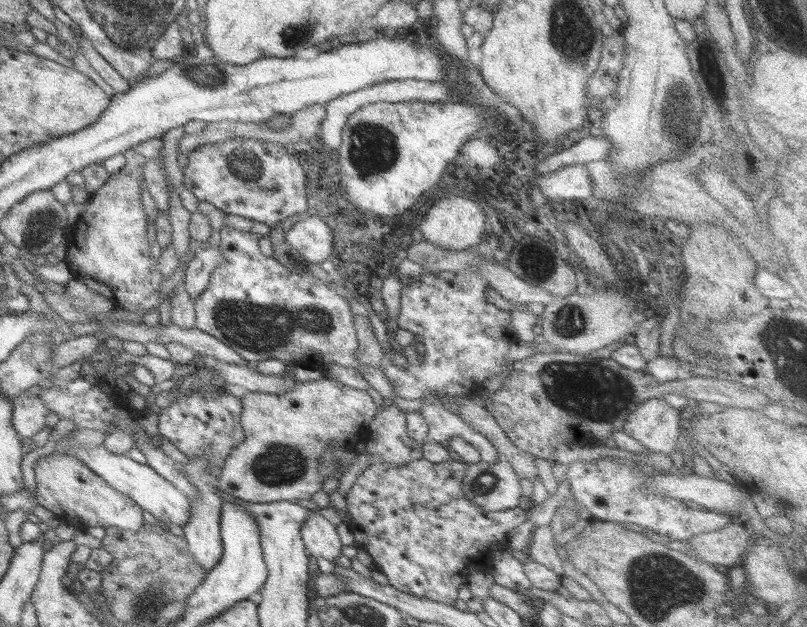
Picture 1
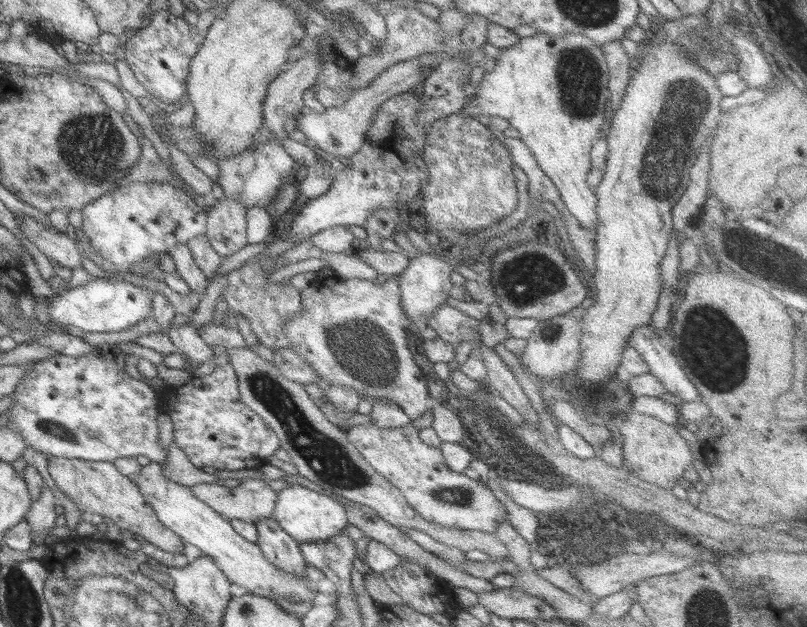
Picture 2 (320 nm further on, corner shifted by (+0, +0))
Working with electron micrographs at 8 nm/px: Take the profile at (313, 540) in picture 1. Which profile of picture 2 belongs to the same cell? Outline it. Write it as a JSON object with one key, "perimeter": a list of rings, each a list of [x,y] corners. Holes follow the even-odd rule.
{"perimeter":[[[298,485],[282,489],[276,486],[276,500],[270,518],[296,543],[330,539],[331,536],[343,532],[348,524],[344,506],[339,504],[337,500]]]}

